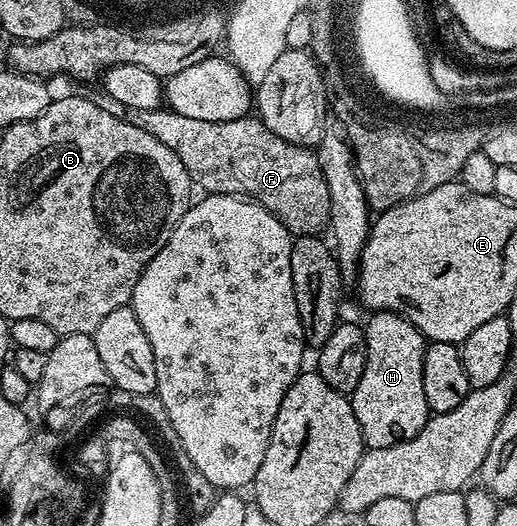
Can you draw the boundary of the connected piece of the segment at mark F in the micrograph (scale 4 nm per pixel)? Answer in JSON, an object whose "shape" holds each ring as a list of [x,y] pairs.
{"shape":[[[63,73],[46,77],[45,84],[51,101],[75,95],[85,96],[87,100],[113,117],[123,118],[130,125],[138,126],[146,133],[152,134],[159,142],[173,149],[181,158],[192,185],[198,189],[200,187],[202,193],[242,196],[255,200],[258,204],[265,206],[295,236],[318,235],[321,229],[324,231],[330,223],[331,207],[329,206],[328,184],[321,172],[318,155],[310,147],[285,142],[284,139],[277,138],[258,117],[246,115],[241,119],[233,119],[229,122],[206,122],[179,115],[168,108],[158,108],[153,111],[126,108],[122,102],[113,97],[113,94],[109,94],[102,87],[97,86],[95,90],[84,89],[86,88],[84,85],[77,83],[71,76]]]}

